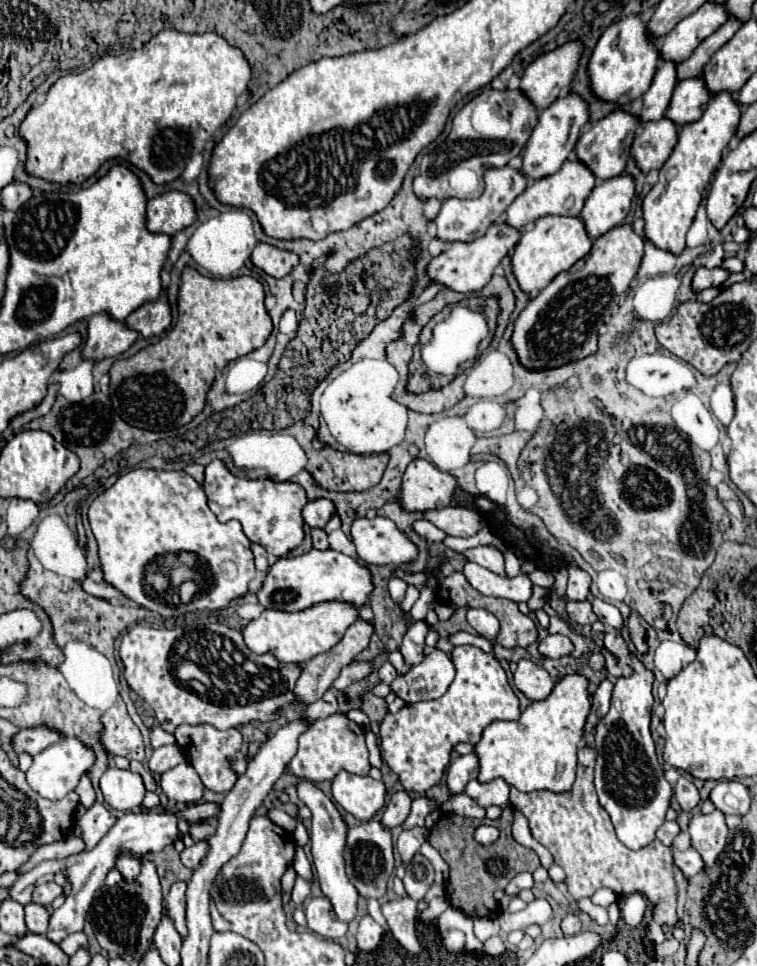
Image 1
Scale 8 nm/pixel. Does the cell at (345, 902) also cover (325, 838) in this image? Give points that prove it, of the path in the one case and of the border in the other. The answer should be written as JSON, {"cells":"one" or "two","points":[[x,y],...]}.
{"cells":"one","points":[[329,870]]}

